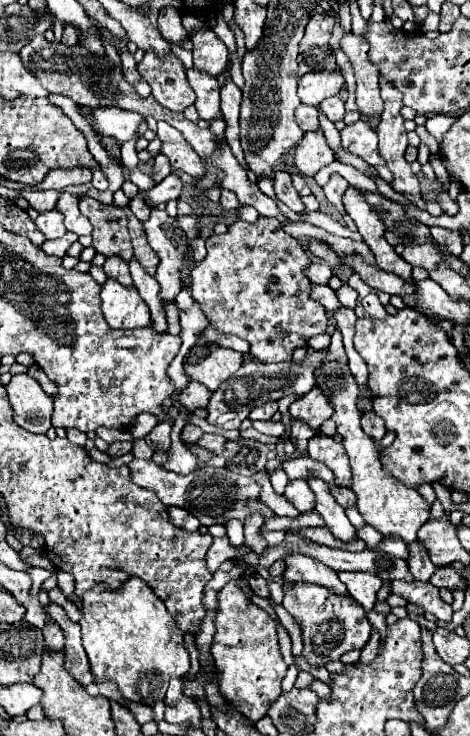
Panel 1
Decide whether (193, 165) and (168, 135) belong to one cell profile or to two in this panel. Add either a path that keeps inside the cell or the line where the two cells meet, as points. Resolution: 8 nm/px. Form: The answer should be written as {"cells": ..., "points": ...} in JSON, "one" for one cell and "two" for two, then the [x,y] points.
{"cells":"one","points":[[182,150]]}

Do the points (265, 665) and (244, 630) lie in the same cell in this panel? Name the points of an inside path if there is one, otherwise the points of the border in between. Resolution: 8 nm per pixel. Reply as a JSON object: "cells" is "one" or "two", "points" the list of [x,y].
{"cells":"one","points":[[250,648]]}

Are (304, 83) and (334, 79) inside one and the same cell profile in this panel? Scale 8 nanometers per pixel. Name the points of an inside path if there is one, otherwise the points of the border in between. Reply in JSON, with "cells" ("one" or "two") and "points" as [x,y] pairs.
{"cells":"one","points":[[318,86]]}

